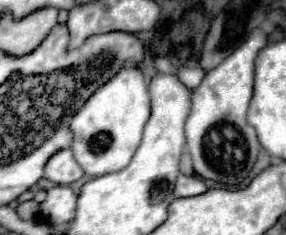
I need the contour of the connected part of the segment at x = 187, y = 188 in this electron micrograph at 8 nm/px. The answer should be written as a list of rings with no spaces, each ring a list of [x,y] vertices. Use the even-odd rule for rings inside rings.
[[[181,174],[175,184],[175,198],[189,198],[207,192],[207,184],[199,176],[185,176]]]

